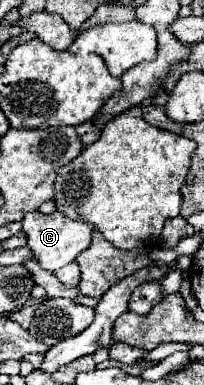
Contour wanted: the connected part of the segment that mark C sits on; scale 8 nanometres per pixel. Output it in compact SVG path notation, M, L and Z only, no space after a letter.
M41 211L27 213L23 219L23 231L27 235L27 247L35 255L35 261L47 271L57 271L75 261L75 257L89 247L93 235L93 227L89 223L73 221L59 211L53 211L51 215L43 215Z

